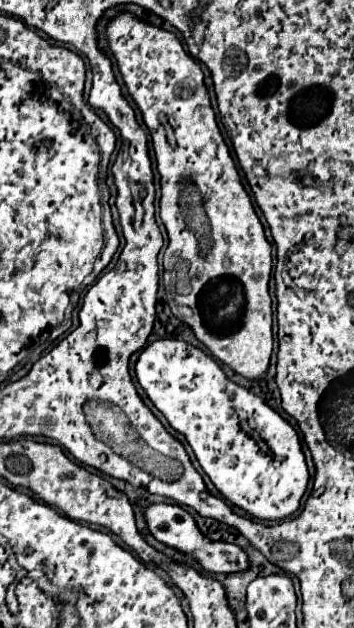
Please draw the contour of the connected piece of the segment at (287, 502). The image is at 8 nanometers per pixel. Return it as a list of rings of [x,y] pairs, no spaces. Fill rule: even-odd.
[[[156,340],[140,354],[136,378],[152,404],[166,416],[168,424],[192,446],[198,464],[228,502],[244,512],[260,512],[250,514],[260,520],[282,520],[300,508],[300,498],[306,492],[310,476],[296,430],[262,398],[228,380],[214,358],[184,340]]]

